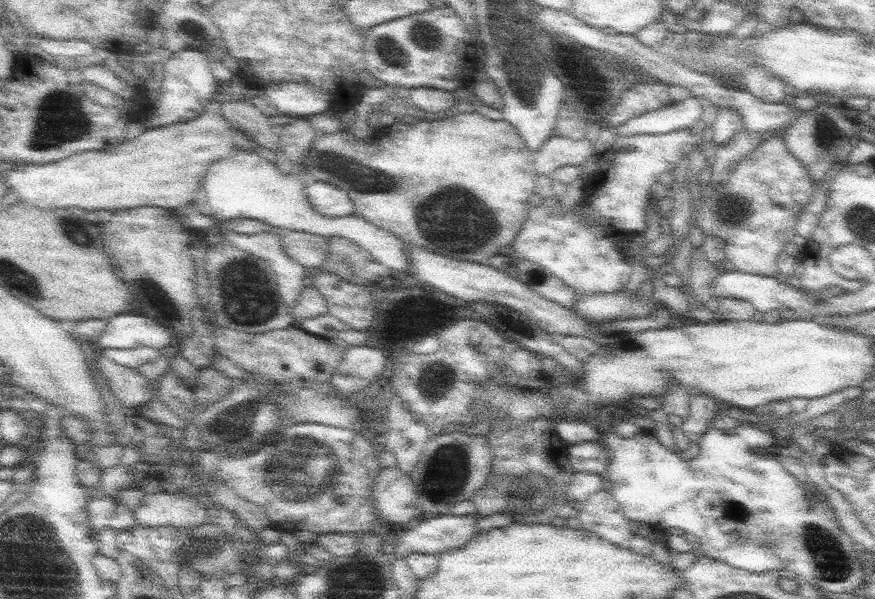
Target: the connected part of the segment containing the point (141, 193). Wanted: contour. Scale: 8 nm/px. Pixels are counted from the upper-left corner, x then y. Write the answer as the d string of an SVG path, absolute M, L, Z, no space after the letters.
M216 96L208 103L206 110L204 110L204 112L201 113L201 116L197 116L196 118L194 118L194 120L190 120L185 123L176 123L171 126L159 127L156 129L147 129L146 132L142 132L142 134L140 134L140 136L138 136L137 138L134 138L133 140L124 140L121 144L118 144L118 146L108 151L94 151L94 152L90 152L90 154L78 154L78 156L74 156L74 158L66 158L66 160L62 160L62 162L52 162L52 164L44 164L44 166L38 166L38 164L30 164L30 166L20 166L20 168L14 168L14 170L10 170L10 172L4 172L4 174L6 174L6 180L8 180L8 184L10 184L10 190L16 190L16 192L18 192L18 194L22 196L20 200L24 200L24 202L28 202L28 204L34 204L34 206L38 206L38 208L42 208L42 210L56 210L56 208L62 208L62 209L81 208L82 210L91 211L91 212L94 212L95 210L97 211L104 210L104 212L112 212L114 210L130 210L134 208L140 208L142 206L144 207L160 206L161 208L170 209L174 211L179 207L184 207L188 205L199 205L199 204L190 204L190 202L194 200L194 194L196 194L196 192L202 191L203 184L205 181L204 177L206 177L206 171L208 171L208 169L210 169L210 167L212 167L214 163L218 162L218 160L222 160L222 158L226 158L226 156L230 158L230 156L234 156L234 154L238 154L238 152L240 151L248 151L248 152L254 151L254 140L252 140L252 137L248 136L246 132L242 132L242 130L238 130L238 128L234 128L234 126L232 126L232 123L230 123L228 119L222 115L221 98L220 96Z

